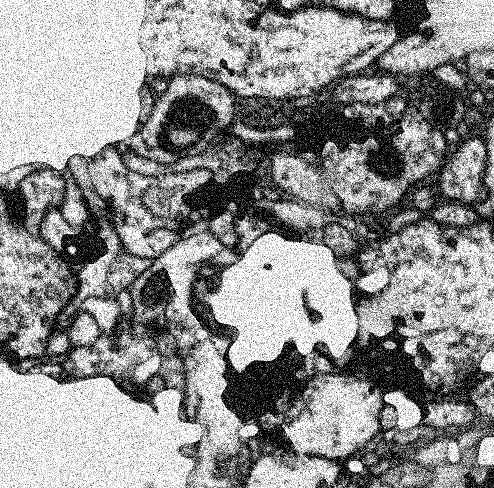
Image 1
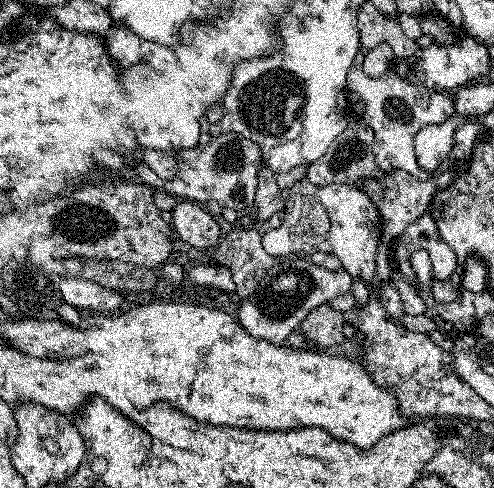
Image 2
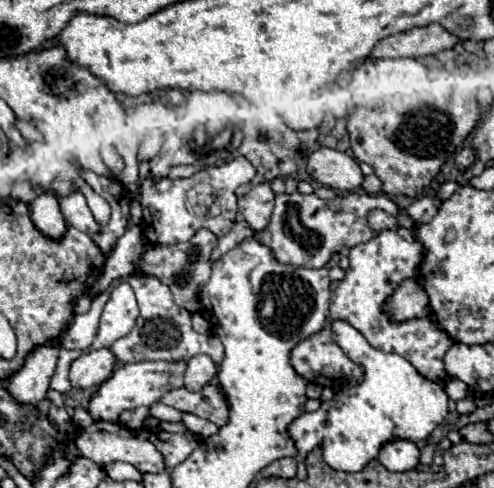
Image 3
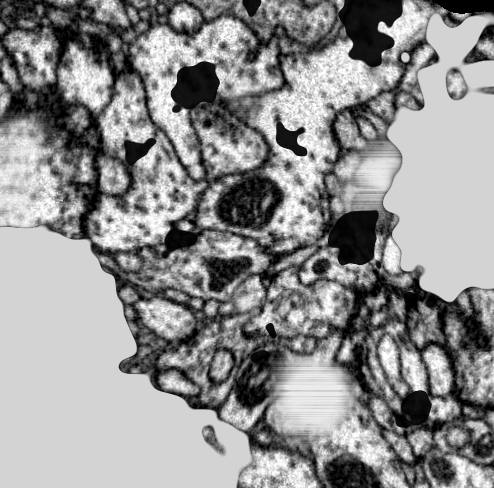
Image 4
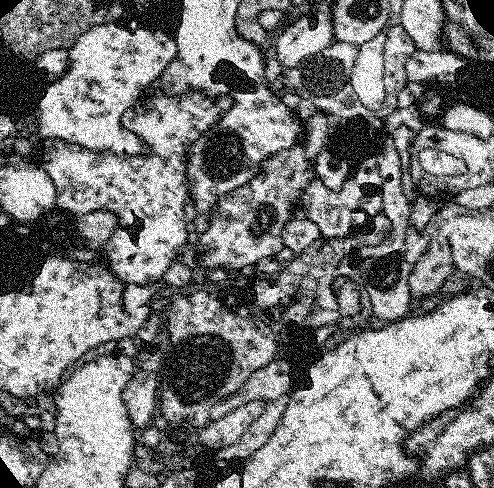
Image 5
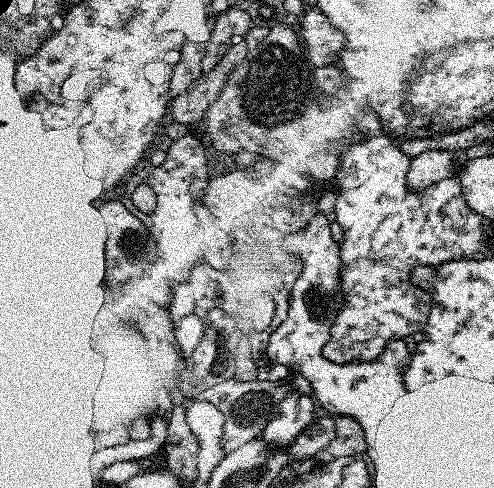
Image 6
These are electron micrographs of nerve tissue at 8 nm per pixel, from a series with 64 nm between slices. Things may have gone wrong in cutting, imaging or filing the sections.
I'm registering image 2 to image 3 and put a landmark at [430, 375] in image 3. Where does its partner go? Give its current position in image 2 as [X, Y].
[122, 12]

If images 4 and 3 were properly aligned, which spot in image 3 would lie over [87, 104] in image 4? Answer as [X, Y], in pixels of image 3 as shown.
[470, 344]

